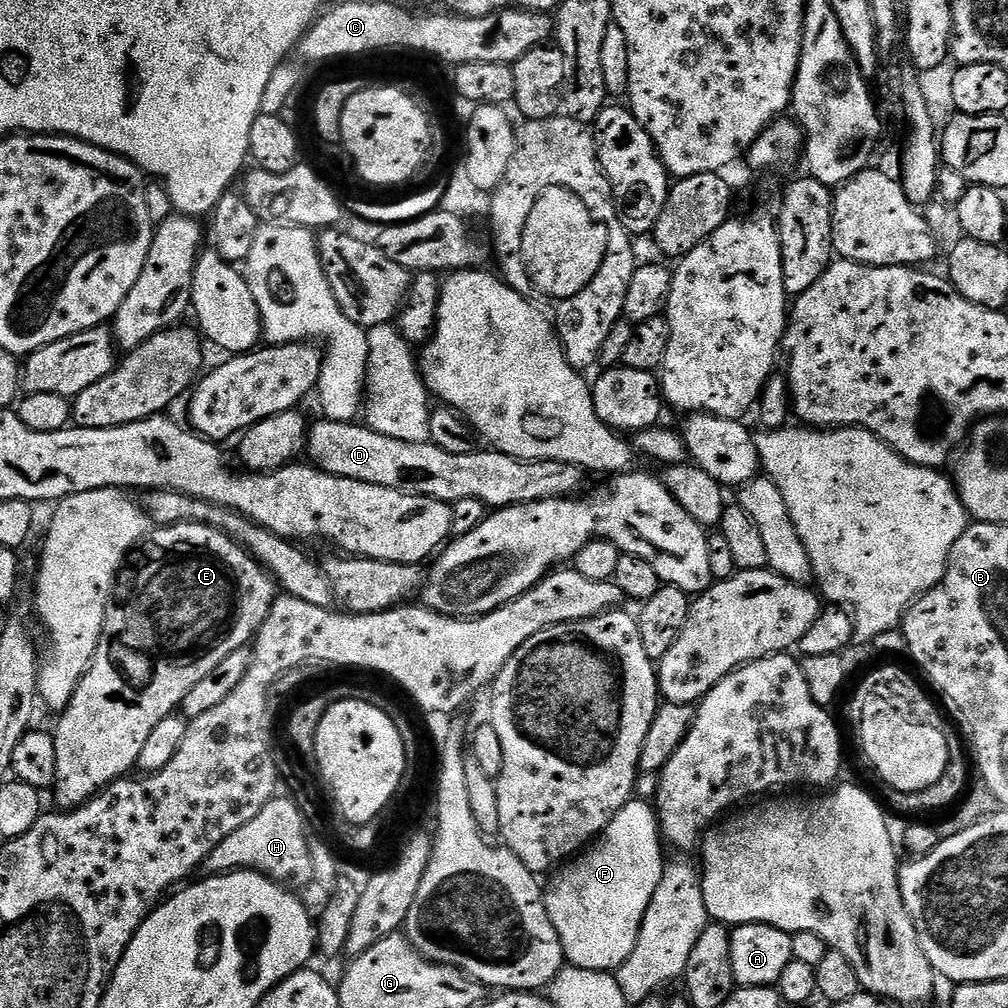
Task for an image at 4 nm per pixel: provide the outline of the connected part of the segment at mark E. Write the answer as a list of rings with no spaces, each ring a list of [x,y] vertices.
[[[208,524],[153,527],[136,545],[135,556],[136,561],[117,575],[114,599],[104,615],[104,633],[96,656],[54,727],[58,754],[54,793],[60,803],[57,805],[64,810],[94,799],[103,788],[125,779],[139,765],[142,746],[146,746],[154,726],[173,715],[183,705],[186,694],[218,662],[230,658],[234,650],[245,647],[255,637],[278,595],[278,585],[268,569],[233,536]]]

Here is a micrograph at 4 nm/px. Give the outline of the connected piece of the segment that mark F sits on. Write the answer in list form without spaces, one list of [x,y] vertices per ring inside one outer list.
[[[639,798],[629,800],[626,806],[622,806],[622,810],[618,810],[618,814],[614,814],[614,818],[606,826],[606,830],[600,833],[587,848],[583,849],[575,858],[569,859],[567,863],[559,869],[560,876],[553,875],[551,877],[552,885],[547,885],[546,895],[544,896],[544,905],[548,907],[548,913],[552,919],[552,924],[556,928],[556,932],[560,936],[560,940],[564,943],[564,954],[567,963],[574,968],[585,968],[586,970],[598,970],[599,972],[612,972],[620,968],[626,962],[626,958],[630,958],[630,954],[634,950],[634,946],[640,937],[642,924],[646,918],[646,912],[650,906],[650,902],[654,898],[654,894],[658,890],[658,886],[664,877],[666,867],[666,859],[664,860],[664,848],[662,837],[660,835],[660,817],[656,815],[655,807],[651,803],[648,804]]]

